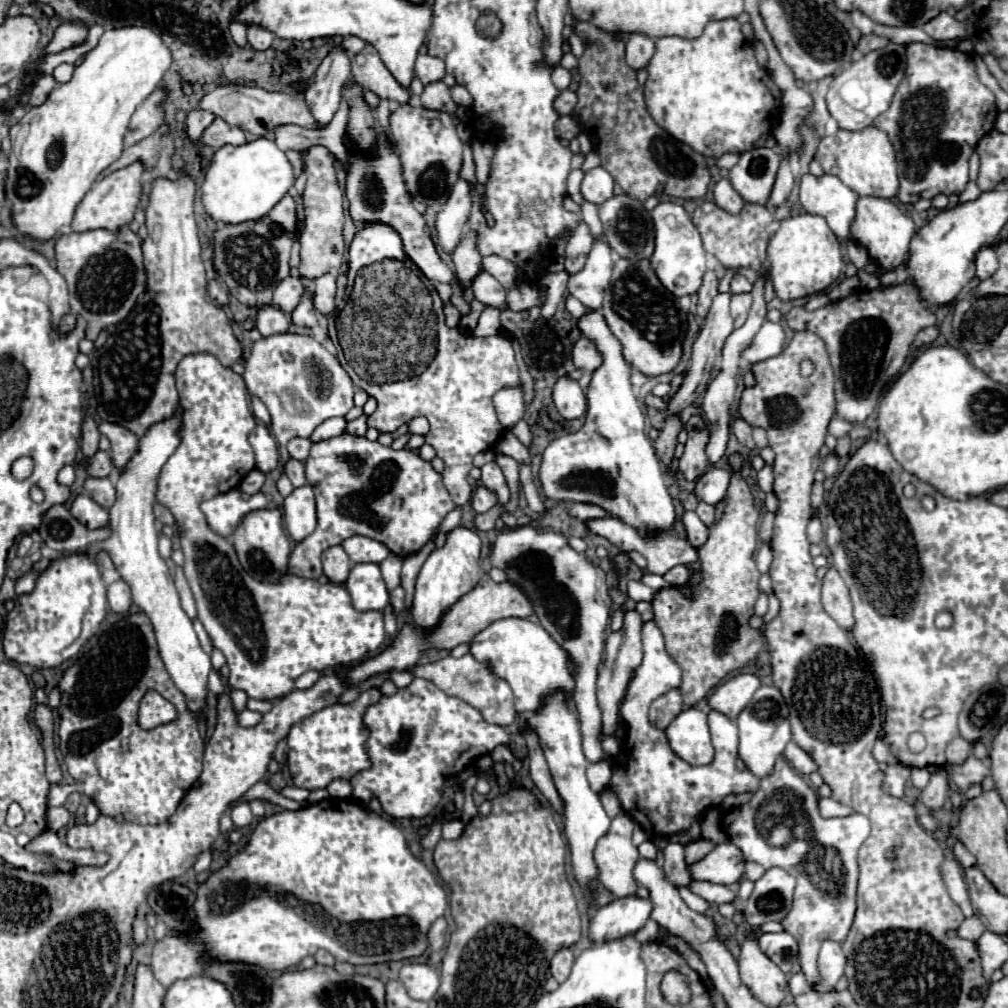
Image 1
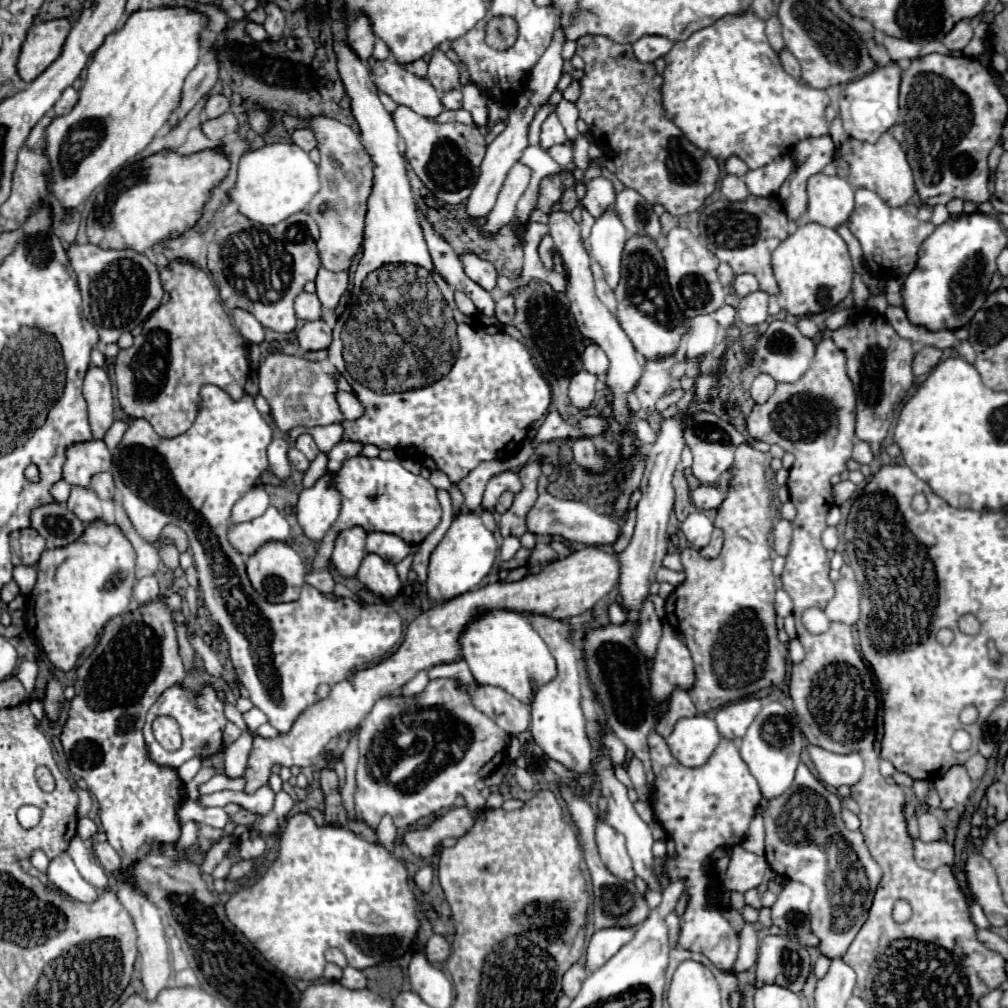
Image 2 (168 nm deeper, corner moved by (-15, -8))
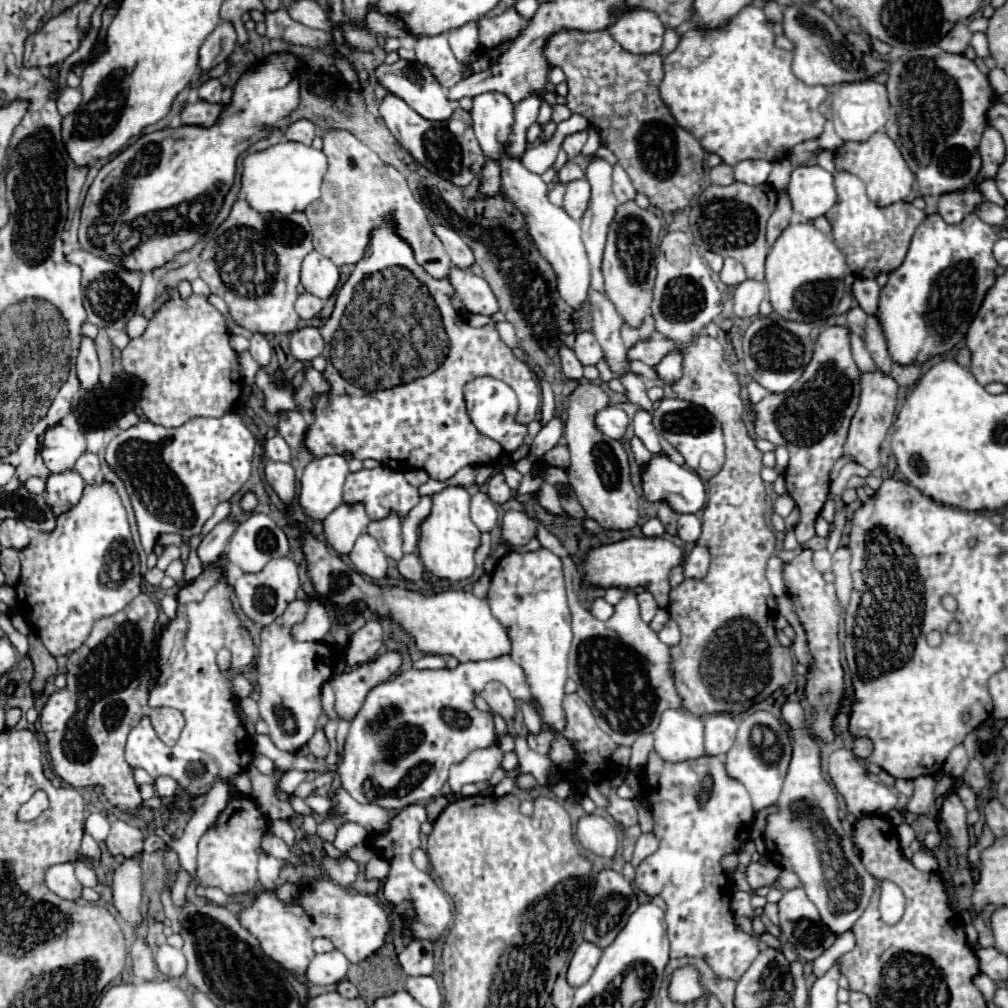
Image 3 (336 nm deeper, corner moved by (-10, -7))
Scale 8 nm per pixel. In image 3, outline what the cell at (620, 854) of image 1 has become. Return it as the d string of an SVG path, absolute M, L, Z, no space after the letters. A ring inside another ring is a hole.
M585 815L577 823L577 839L579 843L595 853L597 857L615 859L617 855L617 831L611 819L599 815Z

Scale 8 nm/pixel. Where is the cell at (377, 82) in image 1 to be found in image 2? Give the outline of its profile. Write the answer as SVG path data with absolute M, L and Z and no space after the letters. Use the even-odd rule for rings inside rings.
M394 60L376 62L372 66L372 76L378 90L388 94L396 104L408 106L426 118L436 118L444 112L444 104L430 80L408 72Z

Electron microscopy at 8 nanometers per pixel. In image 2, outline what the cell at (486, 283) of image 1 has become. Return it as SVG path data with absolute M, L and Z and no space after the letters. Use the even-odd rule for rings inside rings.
M464 252L460 256L460 262L464 266L464 272L474 280L478 282L480 286L484 286L486 290L492 290L496 286L496 268L492 266L492 262L472 254L472 252Z

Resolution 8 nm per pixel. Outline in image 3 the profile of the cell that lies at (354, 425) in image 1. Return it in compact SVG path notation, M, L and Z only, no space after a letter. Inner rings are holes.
M327 455L313 459L301 477L299 505L301 511L317 523L341 505L341 491L349 473L347 459L343 455Z

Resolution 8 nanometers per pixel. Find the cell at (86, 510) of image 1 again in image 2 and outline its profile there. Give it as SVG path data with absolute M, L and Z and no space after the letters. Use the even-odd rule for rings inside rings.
M72 486L66 508L72 514L76 514L80 520L98 520L98 518L102 518L100 498L90 488Z

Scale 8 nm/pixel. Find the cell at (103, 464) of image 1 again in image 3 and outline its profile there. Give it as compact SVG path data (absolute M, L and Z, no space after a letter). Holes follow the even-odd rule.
M65 417L59 425L47 429L41 447L41 457L51 469L51 473L63 473L71 471L75 467L75 461L85 451L87 441L79 431L77 421L73 417Z

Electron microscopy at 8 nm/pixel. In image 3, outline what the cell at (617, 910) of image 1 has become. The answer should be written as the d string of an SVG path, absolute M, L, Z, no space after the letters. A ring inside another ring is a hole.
M583 941L577 947L577 951L573 953L573 959L571 959L569 971L567 971L567 981L573 987L583 985L595 971L601 953L603 953L603 949L599 949L597 945L591 945L591 941Z

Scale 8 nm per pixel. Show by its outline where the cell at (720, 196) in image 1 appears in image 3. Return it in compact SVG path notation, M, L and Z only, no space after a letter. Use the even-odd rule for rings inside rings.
M721 163L721 165L711 169L709 179L711 179L713 185L731 185L731 183L735 183L735 179L733 179L733 167L727 165L727 163Z

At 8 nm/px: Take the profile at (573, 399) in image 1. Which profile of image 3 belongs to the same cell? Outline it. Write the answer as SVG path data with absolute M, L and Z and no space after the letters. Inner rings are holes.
M561 347L559 353L561 353L561 365L563 365L565 377L573 379L573 381L581 381L583 379L583 365L575 357L575 353L569 347Z

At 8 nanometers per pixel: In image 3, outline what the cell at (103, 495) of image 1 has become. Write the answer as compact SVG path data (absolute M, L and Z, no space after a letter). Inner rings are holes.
M85 453L77 463L75 463L75 471L83 477L83 481L87 485L97 483L97 475L101 473L101 461L97 455L93 453Z

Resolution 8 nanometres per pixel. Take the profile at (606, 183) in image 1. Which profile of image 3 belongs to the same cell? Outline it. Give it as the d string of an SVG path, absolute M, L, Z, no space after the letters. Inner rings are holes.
M579 179L579 181L571 181L567 185L565 191L565 201L563 201L563 209L573 217L573 219L581 219L583 213L587 211L591 199L591 185L587 179Z

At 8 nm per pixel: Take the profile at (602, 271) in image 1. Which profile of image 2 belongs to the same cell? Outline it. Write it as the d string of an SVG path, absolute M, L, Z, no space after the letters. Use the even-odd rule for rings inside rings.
M608 208L600 218L596 218L588 244L590 256L604 270L604 280L608 286L616 286L620 280L620 258L628 234L614 208Z

